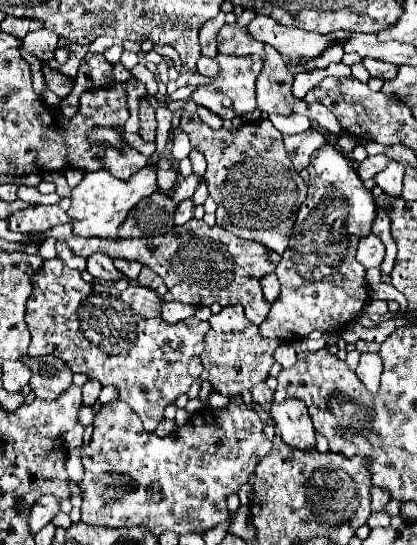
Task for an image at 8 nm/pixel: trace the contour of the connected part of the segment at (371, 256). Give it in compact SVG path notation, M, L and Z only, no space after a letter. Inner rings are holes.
M368 235L366 239L362 239L362 243L358 243L358 253L356 259L358 263L362 263L366 269L370 267L378 267L384 259L384 243L380 241L380 237L376 235Z

